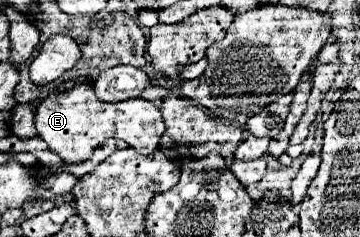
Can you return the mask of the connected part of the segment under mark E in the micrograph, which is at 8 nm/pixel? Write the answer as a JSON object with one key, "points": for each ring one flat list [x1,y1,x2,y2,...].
{"points":[[75,85,73,89,57,97,48,97,40,103,35,111,37,135,49,145,51,153,61,157,65,165,77,165,87,161,93,155,95,147,103,145,111,137,125,141,141,155,151,155,159,147,159,139,165,131,163,117,151,101,143,97,117,103,99,101,91,85]]}

